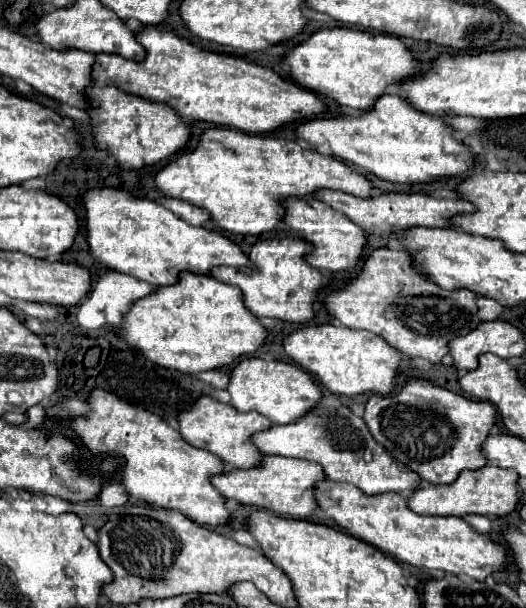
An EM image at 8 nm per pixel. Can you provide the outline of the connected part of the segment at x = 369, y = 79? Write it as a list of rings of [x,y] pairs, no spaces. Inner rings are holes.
[[[326,27],[310,33],[310,37],[294,49],[288,49],[282,61],[290,67],[290,77],[298,85],[328,97],[344,107],[364,111],[374,105],[378,95],[386,93],[390,85],[400,79],[412,77],[418,69],[412,63],[412,55],[406,45],[392,35],[358,31],[350,27]]]

